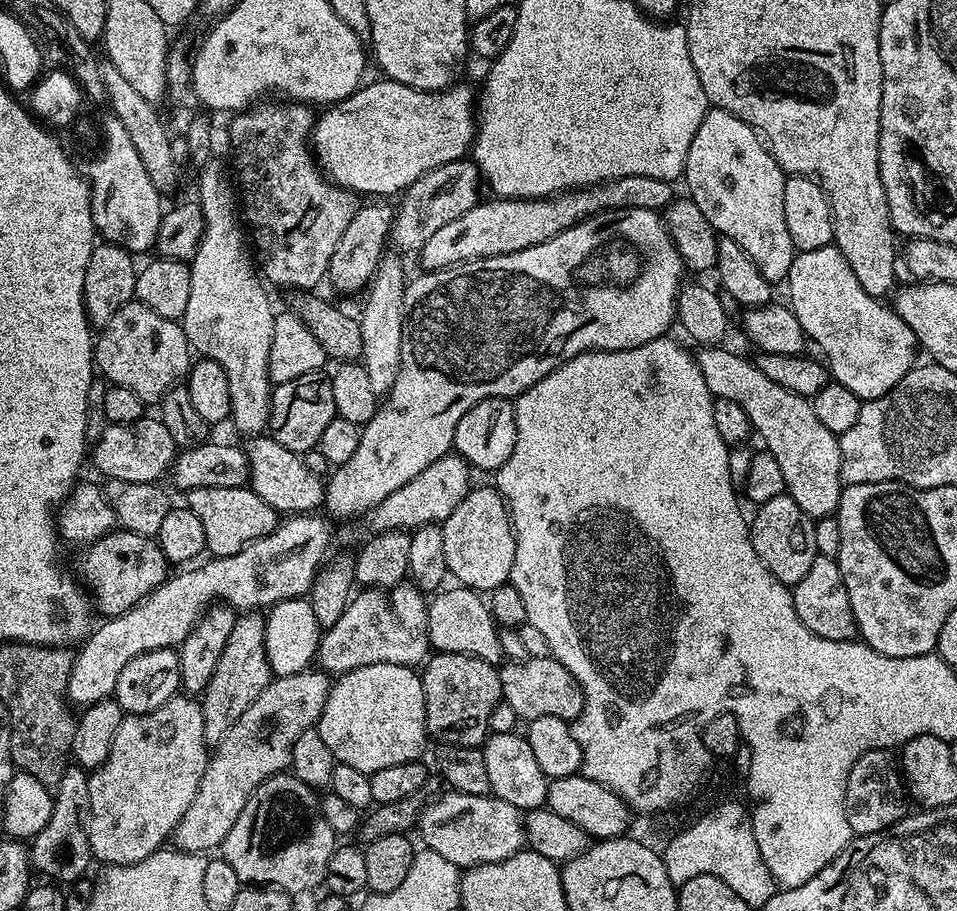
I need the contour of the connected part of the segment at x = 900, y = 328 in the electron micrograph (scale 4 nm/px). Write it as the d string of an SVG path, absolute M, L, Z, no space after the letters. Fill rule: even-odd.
M834 246L797 252L788 271L786 287L792 313L798 318L805 337L824 351L822 356L831 379L846 386L846 390L854 390L861 402L878 398L898 386L898 382L902 382L902 378L917 363L918 345L914 330L910 330L910 326L906 326L906 322L902 322L899 314L889 305L887 308L883 299L862 290L862 282L854 278L850 262L846 262L844 255Z

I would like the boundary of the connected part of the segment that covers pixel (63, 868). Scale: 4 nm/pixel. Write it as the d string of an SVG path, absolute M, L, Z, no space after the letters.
M68 766L60 773L60 781L54 785L54 795L52 798L52 817L46 826L37 836L33 836L30 841L30 859L32 867L41 877L47 878L52 882L71 882L81 879L88 868L88 863L93 863L94 857L90 850L90 838L88 837L88 815L90 810L90 782L89 773L79 766Z

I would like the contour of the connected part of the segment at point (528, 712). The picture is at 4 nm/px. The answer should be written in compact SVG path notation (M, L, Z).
M551 655L528 657L526 660L508 660L505 668L499 669L500 695L503 703L524 722L534 718L562 718L569 722L577 720L584 713L584 691L582 686L562 666L562 662L553 660Z

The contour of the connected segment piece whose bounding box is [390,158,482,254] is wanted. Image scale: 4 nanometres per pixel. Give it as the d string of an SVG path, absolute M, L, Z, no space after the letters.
M468 158L443 164L422 174L422 178L404 189L399 197L400 205L395 205L390 229L391 247L404 254L419 253L420 248L426 246L430 234L436 233L441 226L446 226L446 222L454 222L454 218L466 214L466 210L477 204L481 199L480 184L482 188L482 173Z

